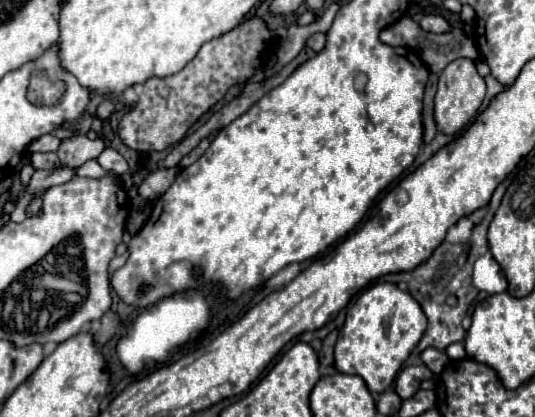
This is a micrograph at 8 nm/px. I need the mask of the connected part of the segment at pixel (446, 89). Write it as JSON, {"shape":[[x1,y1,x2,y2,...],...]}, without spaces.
{"shape":[[459,58,451,62,439,76,439,88,435,94,435,124,443,134,457,134,471,124,485,98,485,80,477,74,473,60]]}

